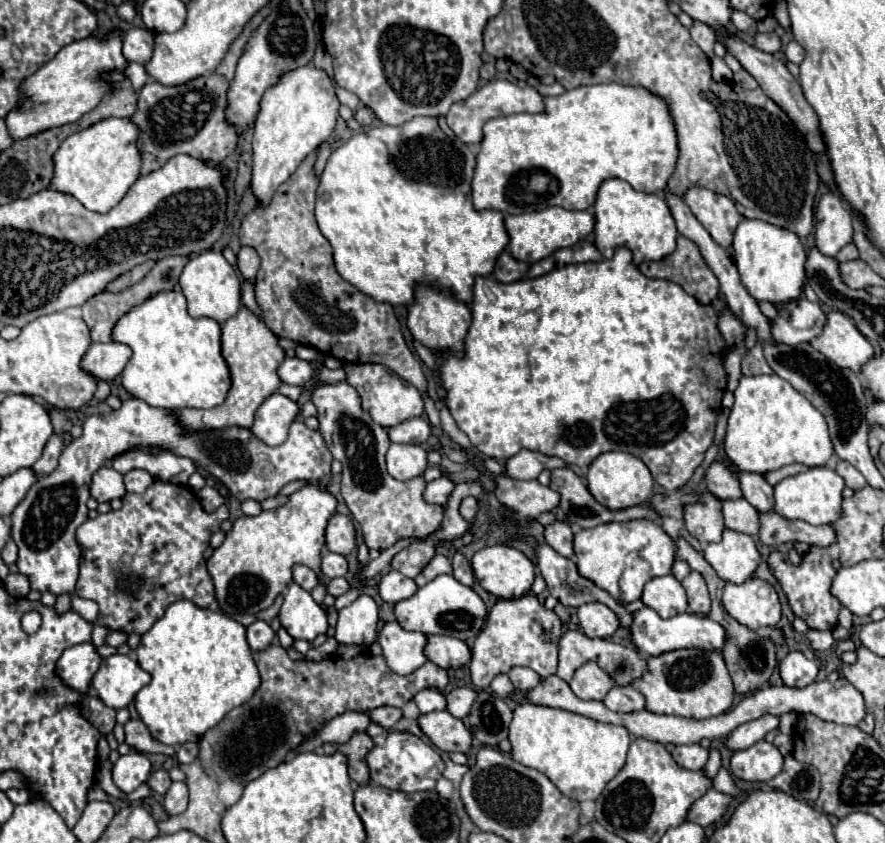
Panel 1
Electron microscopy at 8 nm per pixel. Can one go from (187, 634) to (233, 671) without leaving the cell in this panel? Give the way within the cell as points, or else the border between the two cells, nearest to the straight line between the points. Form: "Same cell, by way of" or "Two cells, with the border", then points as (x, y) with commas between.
Same cell, by way of (196, 636), (214, 668)

